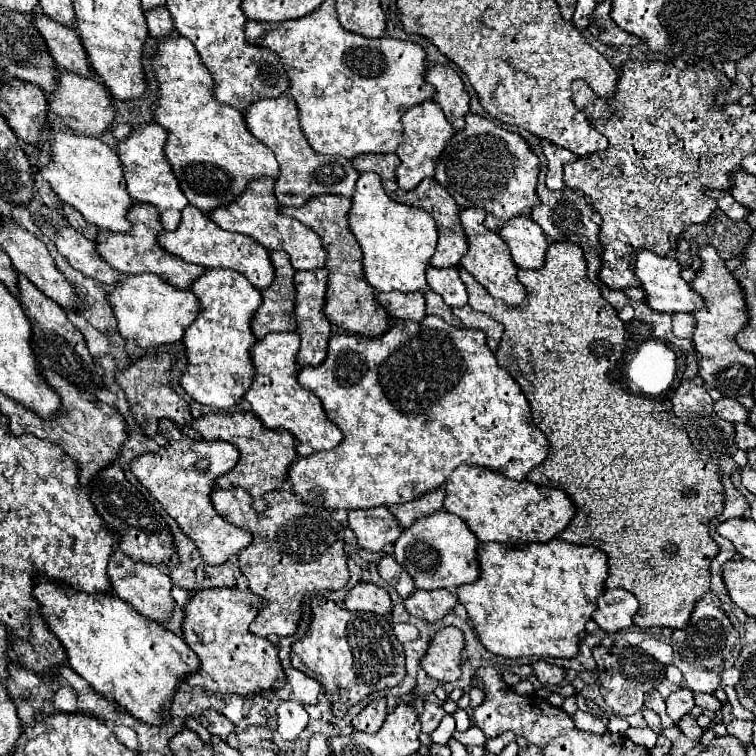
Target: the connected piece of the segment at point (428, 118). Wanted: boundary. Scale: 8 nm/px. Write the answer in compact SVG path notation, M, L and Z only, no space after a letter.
M425 101L421 105L411 107L403 115L403 135L405 141L397 147L397 155L401 159L401 165L397 169L397 183L401 189L409 191L415 189L425 177L433 177L437 169L437 161L447 145L447 141L453 137L453 127L447 121L443 109L435 101Z

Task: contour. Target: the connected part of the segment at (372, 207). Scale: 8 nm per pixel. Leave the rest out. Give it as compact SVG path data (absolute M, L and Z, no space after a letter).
M363 173L359 177L355 193L353 193L353 207L349 213L349 221L351 221L351 231L355 233L361 249L363 249L365 279L369 281L369 285L373 289L377 289L377 291L405 291L405 293L429 289L427 279L425 279L425 269L429 265L429 259L435 253L439 229L437 229L437 223L433 221L433 217L425 209L417 209L413 205L403 205L403 203L393 201L385 193L381 177L377 177L377 173Z

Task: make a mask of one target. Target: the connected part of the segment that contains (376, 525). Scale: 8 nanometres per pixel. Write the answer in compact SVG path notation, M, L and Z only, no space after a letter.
M373 507L365 511L349 511L349 527L357 533L357 543L363 549L369 549L373 553L383 551L385 545L393 545L397 537L403 533L403 527L399 525L397 517L387 507Z

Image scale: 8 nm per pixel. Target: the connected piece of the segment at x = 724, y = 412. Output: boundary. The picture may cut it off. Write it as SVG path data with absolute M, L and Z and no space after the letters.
M723 397L715 401L715 411L719 417L731 421L731 423L747 423L749 421L749 409L743 407L737 399Z

